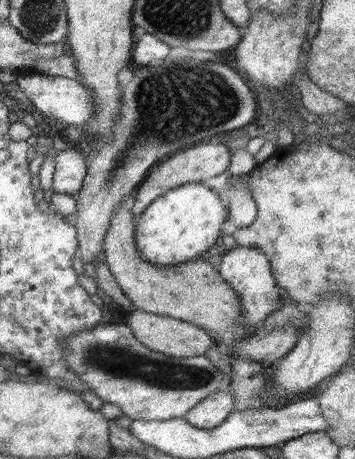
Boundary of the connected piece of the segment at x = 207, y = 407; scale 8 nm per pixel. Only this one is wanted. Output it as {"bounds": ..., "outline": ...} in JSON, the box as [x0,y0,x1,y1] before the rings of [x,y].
{"bounds":[183,389,234,429],"outline":[[[215,389],[210,395],[193,405],[183,416],[191,426],[200,429],[215,428],[234,410],[231,392]]]}

